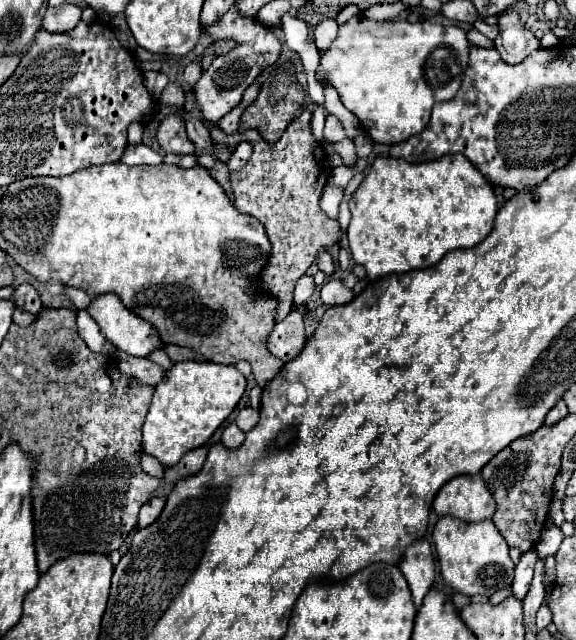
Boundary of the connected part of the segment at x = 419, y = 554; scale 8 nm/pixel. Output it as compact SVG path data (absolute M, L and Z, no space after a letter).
M418 539L418 541L410 543L406 547L404 557L402 557L398 567L400 567L400 571L404 573L404 577L410 585L414 605L420 607L424 595L430 591L430 587L434 583L434 573L436 573L430 543L426 539Z

